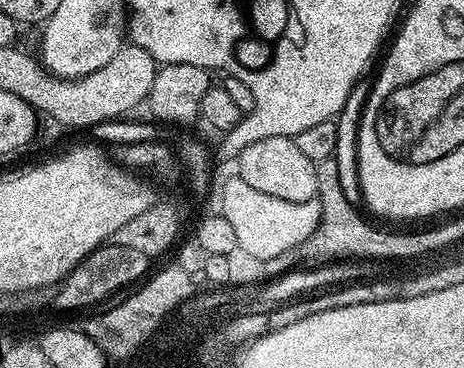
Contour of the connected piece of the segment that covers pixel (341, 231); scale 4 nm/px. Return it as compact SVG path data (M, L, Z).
M319 162L317 166L317 198L325 204L325 219L321 225L321 232L313 240L306 239L299 242L299 246L291 246L291 250L283 254L275 254L275 258L255 258L255 254L247 254L241 248L227 256L229 273L233 272L230 285L240 288L248 284L267 283L277 276L287 275L293 271L311 271L313 268L323 267L334 261L348 261L345 252L393 252L393 244L401 248L405 240L385 240L385 230L368 224L357 213L358 209L347 202L343 194L343 186L339 186L339 166L337 164L324 164Z

